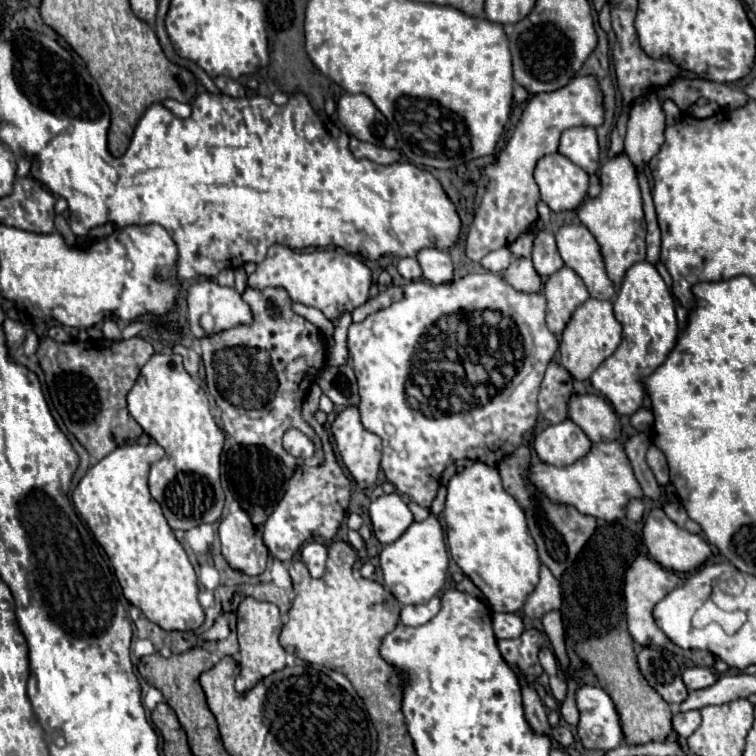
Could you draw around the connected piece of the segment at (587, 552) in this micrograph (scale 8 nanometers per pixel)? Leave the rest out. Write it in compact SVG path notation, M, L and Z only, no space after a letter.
M600 522L594 536L588 540L580 556L576 558L574 566L566 570L560 578L562 586L562 620L564 620L564 632L566 632L566 646L570 646L580 660L588 662L596 678L600 680L600 686L610 694L610 698L616 704L616 710L622 720L624 730L624 742L626 744L646 744L652 740L666 740L672 732L672 710L670 704L644 680L634 652L634 640L628 634L626 628L626 614L624 614L624 574L632 560L642 552L642 534L640 526L634 522Z

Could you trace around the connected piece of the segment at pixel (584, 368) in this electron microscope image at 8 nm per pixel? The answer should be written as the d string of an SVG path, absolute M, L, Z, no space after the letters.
M588 298L584 304L576 308L570 322L566 324L560 340L560 364L576 378L588 380L590 374L618 348L622 342L622 326L614 318L612 302Z

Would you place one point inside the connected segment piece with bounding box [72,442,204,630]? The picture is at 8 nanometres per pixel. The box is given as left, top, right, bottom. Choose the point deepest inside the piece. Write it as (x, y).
(156, 576)

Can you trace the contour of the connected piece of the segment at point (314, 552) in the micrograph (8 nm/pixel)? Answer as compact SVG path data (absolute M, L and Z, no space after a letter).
M318 542L304 544L304 548L302 548L302 562L308 566L312 578L322 578L324 576L324 572L326 572L326 558L328 558L328 552L326 552L324 544L318 544Z

